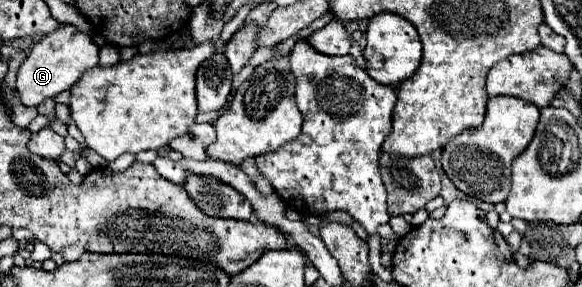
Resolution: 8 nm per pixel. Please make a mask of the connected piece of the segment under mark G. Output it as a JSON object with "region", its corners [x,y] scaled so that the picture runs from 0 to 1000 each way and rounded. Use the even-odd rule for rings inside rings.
{"region":[[[110,84],[89,118],[79,118],[58,167],[48,181],[45,209],[34,223],[27,258],[27,321],[41,369],[65,369],[79,341],[93,341],[103,321],[124,307],[137,265],[168,223],[168,160],[158,132],[134,98]]]}

